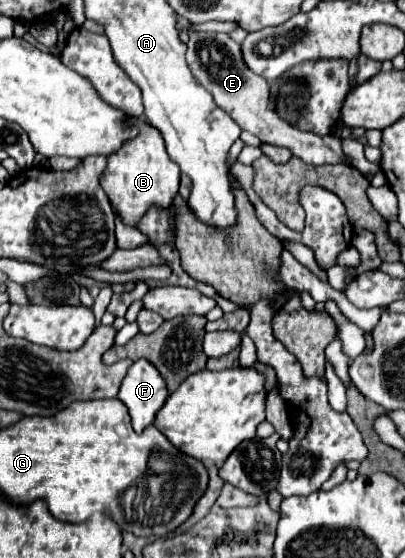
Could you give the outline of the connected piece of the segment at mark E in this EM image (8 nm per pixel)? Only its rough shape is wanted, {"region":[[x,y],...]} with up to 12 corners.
{"region":[[189,31],[187,65],[233,121],[309,165],[351,165],[341,139],[281,121],[227,33]]}

